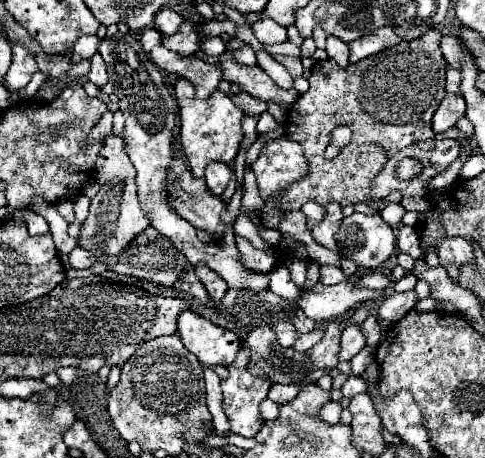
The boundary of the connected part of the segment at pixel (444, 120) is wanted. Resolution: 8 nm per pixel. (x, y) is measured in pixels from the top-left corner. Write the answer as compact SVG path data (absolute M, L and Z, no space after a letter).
M446 94L446 98L440 102L438 110L434 112L434 118L432 118L432 130L436 134L448 130L448 128L454 128L454 124L464 116L466 112L466 104L462 100L462 96L456 96L456 94Z

